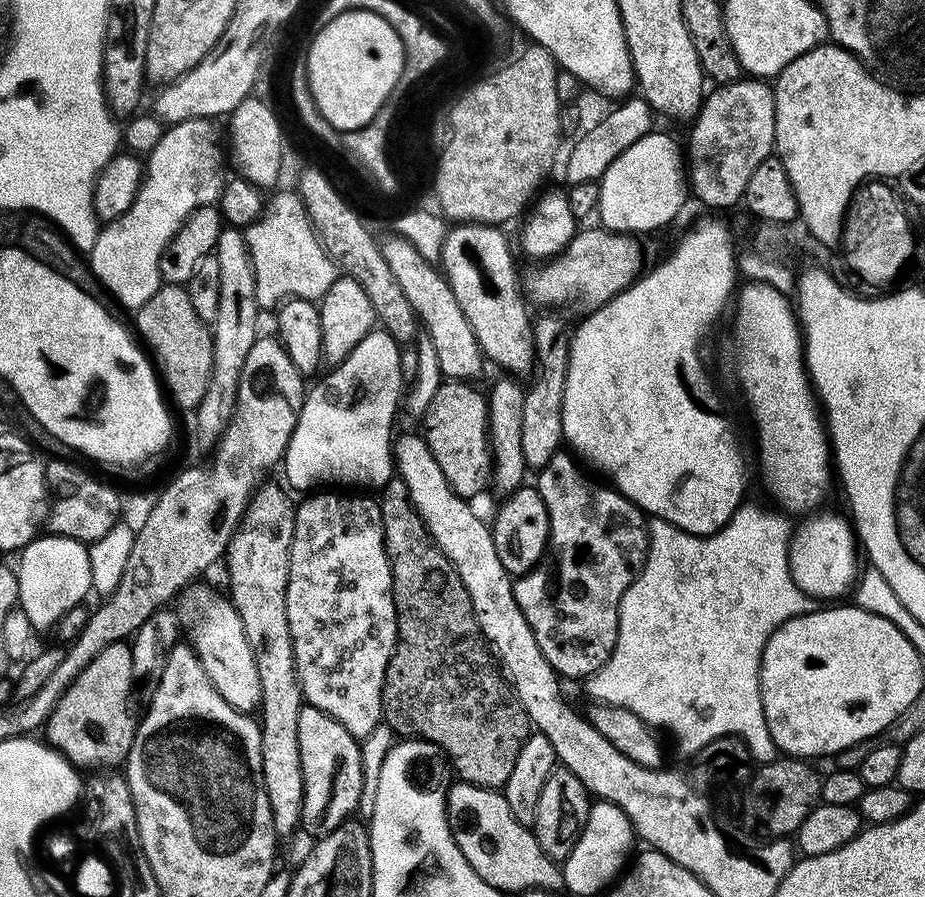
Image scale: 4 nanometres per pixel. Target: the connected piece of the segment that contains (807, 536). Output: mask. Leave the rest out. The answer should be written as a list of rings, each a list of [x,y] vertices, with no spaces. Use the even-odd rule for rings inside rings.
[[[820,512],[802,521],[793,531],[788,557],[794,582],[807,596],[817,601],[839,601],[836,600],[839,596],[853,591],[858,579],[856,552],[858,556],[858,537],[849,517],[839,516],[836,512]]]

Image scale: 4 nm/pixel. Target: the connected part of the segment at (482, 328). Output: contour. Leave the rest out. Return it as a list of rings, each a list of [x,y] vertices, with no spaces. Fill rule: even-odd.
[[[457,223],[444,239],[439,263],[485,357],[505,368],[505,373],[531,373],[536,362],[533,321],[528,318],[529,305],[518,272],[516,276],[512,248],[500,232],[503,231],[491,224]]]

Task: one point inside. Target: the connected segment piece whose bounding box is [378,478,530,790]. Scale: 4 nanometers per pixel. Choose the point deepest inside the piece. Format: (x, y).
(443, 683)

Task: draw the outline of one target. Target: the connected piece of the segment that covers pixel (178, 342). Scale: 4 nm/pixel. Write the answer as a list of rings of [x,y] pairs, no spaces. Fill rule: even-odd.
[[[161,283],[159,290],[141,308],[135,309],[134,316],[135,335],[150,353],[151,363],[170,400],[172,395],[171,403],[194,410],[202,402],[206,386],[210,386],[214,346],[211,327],[202,318],[198,318],[194,305],[190,302],[187,287]]]

